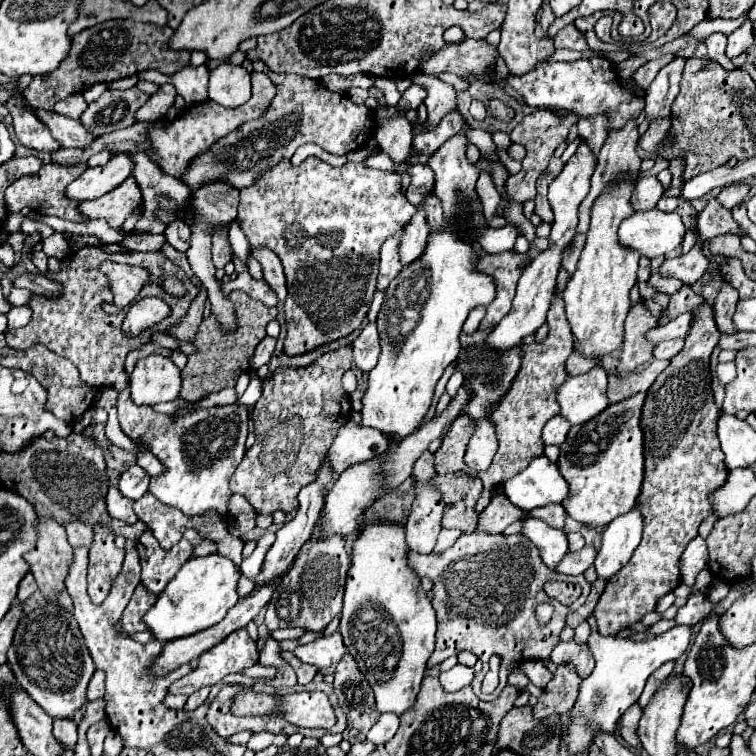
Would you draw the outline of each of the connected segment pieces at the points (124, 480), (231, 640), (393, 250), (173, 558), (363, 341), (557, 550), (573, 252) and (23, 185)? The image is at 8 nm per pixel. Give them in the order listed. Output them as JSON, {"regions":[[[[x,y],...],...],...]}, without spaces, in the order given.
{"regions":[[[[132,466],[120,476],[118,490],[122,496],[136,500],[148,492],[148,484],[150,484],[150,476],[146,474],[146,470],[142,470],[140,466]]],[[[246,628],[230,634],[220,644],[210,648],[198,658],[198,666],[184,678],[176,680],[170,688],[170,694],[190,696],[202,686],[218,684],[224,676],[232,672],[242,672],[258,662],[256,642],[248,636]]],[[[402,232],[390,236],[380,250],[380,274],[378,274],[378,290],[384,290],[402,270],[400,264],[400,256],[398,256],[398,244],[400,244],[400,236]]],[[[150,530],[142,532],[136,548],[142,566],[142,586],[146,586],[154,594],[160,594],[166,588],[166,584],[176,576],[176,572],[182,568],[182,564],[190,558],[188,540],[180,540],[176,548],[162,550]]],[[[368,324],[360,336],[352,344],[354,348],[354,362],[362,372],[370,372],[374,368],[374,362],[378,362],[380,354],[380,342],[378,342],[378,332],[374,324]]],[[[528,514],[522,516],[520,534],[536,544],[544,564],[552,570],[562,560],[562,556],[568,552],[568,542],[566,542],[564,530],[554,530],[546,522],[532,518]]],[[[578,234],[576,240],[564,250],[562,268],[564,268],[568,274],[574,274],[574,272],[576,272],[578,258],[580,258],[580,252],[582,252],[582,248],[584,248],[584,238],[586,238],[586,234]]],[[[46,164],[46,166],[42,166],[36,174],[18,178],[18,180],[6,190],[6,208],[8,208],[8,212],[22,212],[22,210],[26,208],[26,210],[32,210],[32,212],[36,212],[36,214],[58,216],[58,218],[62,218],[62,220],[72,220],[72,222],[86,222],[88,218],[82,218],[82,214],[78,214],[78,202],[70,202],[70,200],[62,194],[62,188],[66,188],[72,180],[76,180],[84,170],[86,170],[86,164],[76,164],[76,166]]]]}

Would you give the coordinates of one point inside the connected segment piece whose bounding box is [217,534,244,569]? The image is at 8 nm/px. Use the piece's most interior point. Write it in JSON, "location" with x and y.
{"location":[232,548]}

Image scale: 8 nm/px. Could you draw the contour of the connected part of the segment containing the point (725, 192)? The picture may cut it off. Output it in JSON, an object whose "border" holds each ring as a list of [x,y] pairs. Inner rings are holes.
{"border":[[[738,182],[738,184],[730,184],[726,188],[722,188],[722,192],[718,194],[718,202],[724,208],[734,208],[736,204],[742,204],[746,200],[750,192],[750,186],[746,182]]]}

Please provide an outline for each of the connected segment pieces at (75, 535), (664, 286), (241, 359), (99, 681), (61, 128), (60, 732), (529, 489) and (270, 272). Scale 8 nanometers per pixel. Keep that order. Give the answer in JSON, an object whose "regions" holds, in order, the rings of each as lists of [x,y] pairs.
{"regions":[[[[68,522],[64,528],[66,528],[68,542],[70,542],[72,548],[78,548],[78,546],[90,548],[90,542],[92,542],[92,530],[90,530],[88,524],[84,524],[84,522]]],[[[650,276],[650,280],[648,280],[652,286],[656,286],[662,294],[668,294],[668,296],[672,296],[672,294],[676,294],[678,290],[680,290],[680,286],[682,286],[682,282],[678,280],[678,278],[670,278],[670,276]]],[[[234,290],[228,296],[234,302],[236,316],[238,316],[238,330],[232,334],[222,334],[218,322],[214,316],[204,318],[194,344],[198,346],[198,352],[188,356],[188,364],[182,370],[182,390],[180,396],[186,400],[202,400],[212,392],[220,392],[222,388],[230,388],[236,384],[236,380],[240,378],[240,374],[248,372],[248,360],[250,354],[254,354],[254,348],[258,346],[258,342],[266,336],[266,324],[270,320],[276,318],[276,308],[268,308],[258,300],[252,300],[246,293],[240,290]]],[[[96,670],[90,684],[88,684],[86,698],[88,700],[98,700],[98,698],[102,698],[102,694],[104,694],[104,674],[102,674],[102,670]]],[[[38,110],[38,118],[50,126],[50,132],[58,142],[62,142],[64,148],[88,148],[98,136],[92,134],[82,126],[80,120],[72,120],[66,116],[60,116],[56,112]]],[[[54,718],[54,738],[58,738],[58,742],[62,742],[68,748],[76,746],[76,722],[68,720],[68,718]]],[[[546,456],[534,458],[526,470],[504,482],[504,496],[524,512],[540,506],[562,502],[568,494],[566,480],[558,472],[558,466]]],[[[264,246],[252,248],[252,256],[260,262],[264,270],[264,280],[272,286],[272,290],[278,296],[278,302],[282,304],[286,298],[286,276],[282,274],[282,264],[278,262],[278,256]]]]}

